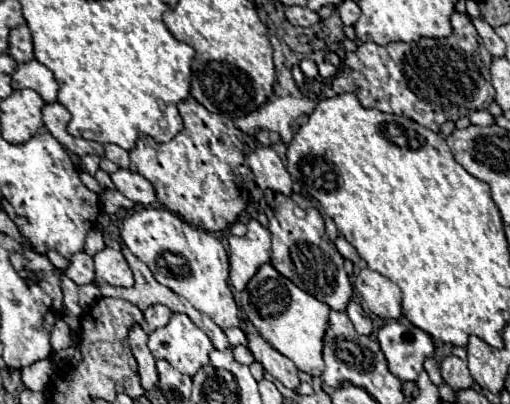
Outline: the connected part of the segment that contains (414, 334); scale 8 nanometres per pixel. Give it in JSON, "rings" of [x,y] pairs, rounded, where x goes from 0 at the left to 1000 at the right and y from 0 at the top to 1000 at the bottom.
{"rings":[[[763,797],[743,812],[739,837],[763,921],[790,946],[814,946],[829,921],[833,886],[845,886],[853,876],[845,832],[810,802]]]}

